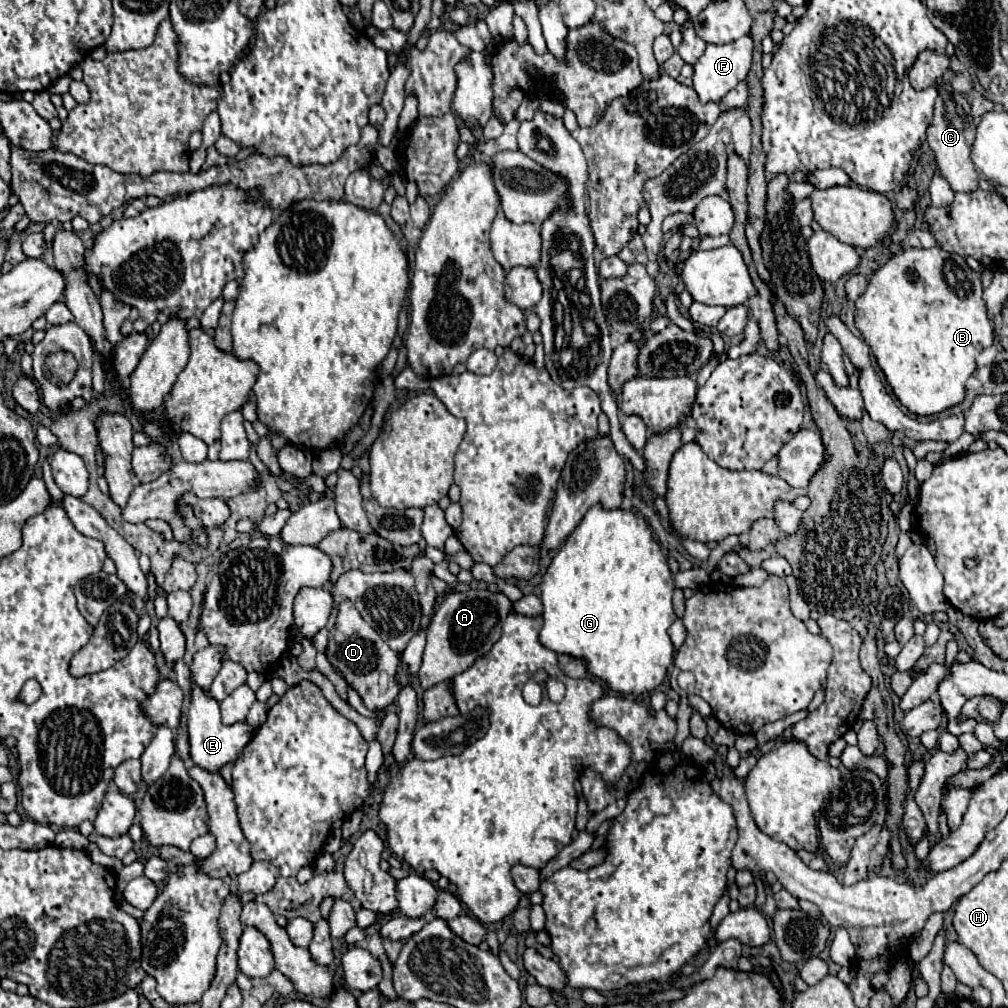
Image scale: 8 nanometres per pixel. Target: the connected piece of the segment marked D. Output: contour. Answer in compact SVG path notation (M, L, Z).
M351 600L339 604L339 616L329 636L325 654L333 670L341 674L345 682L361 696L365 708L373 712L383 712L387 706L395 702L399 692L399 684L395 678L399 668L399 654L381 642L379 634L361 618L359 610Z

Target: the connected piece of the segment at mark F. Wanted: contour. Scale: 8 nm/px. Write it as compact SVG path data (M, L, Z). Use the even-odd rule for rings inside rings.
M743 36L735 42L715 46L707 44L703 56L695 62L695 72L693 72L693 90L697 92L699 100L703 104L707 102L719 102L729 90L733 90L739 82L747 78L747 72L751 68L751 52L753 52L753 42L749 36Z

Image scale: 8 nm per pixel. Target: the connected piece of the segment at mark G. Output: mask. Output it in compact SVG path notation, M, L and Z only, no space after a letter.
M593 506L581 524L567 536L543 574L541 600L545 610L539 642L557 654L583 660L589 674L601 678L611 690L623 696L653 692L663 684L667 668L673 662L673 644L667 636L667 628L677 618L671 604L673 590L667 558L645 522L631 510L605 510L603 506Z

